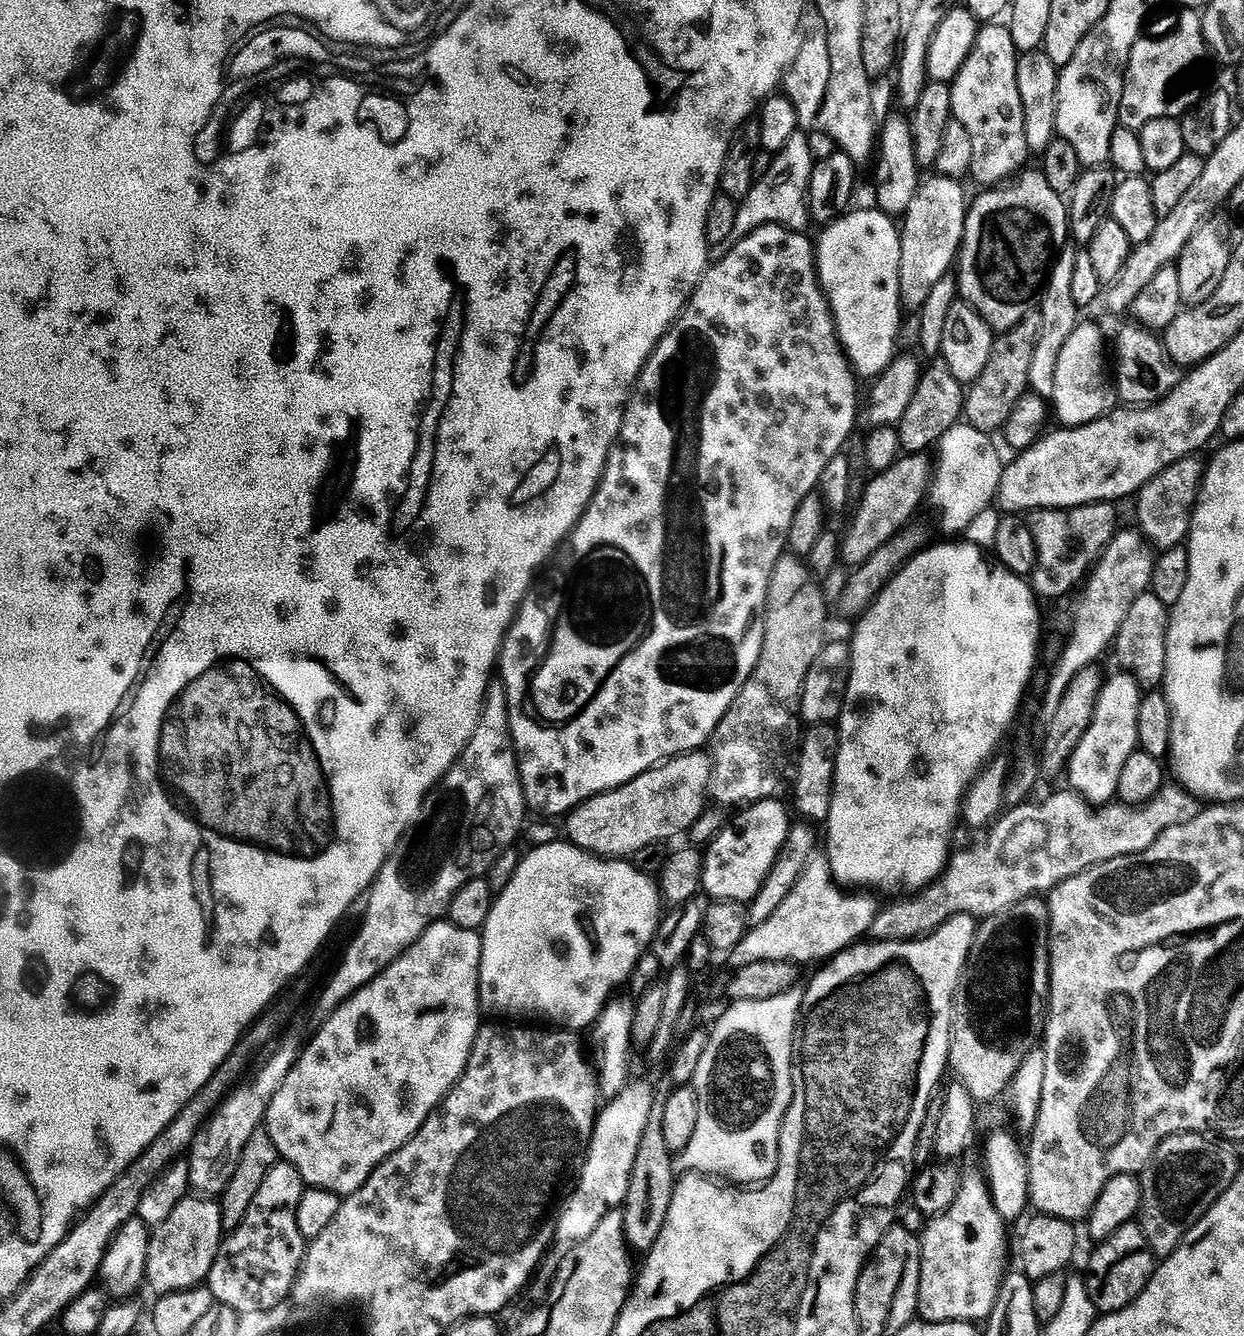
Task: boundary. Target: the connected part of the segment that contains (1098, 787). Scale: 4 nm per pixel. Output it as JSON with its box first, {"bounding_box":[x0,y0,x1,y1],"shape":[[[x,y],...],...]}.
{"bounding_box":[1066,670,1142,806],"shape":[[[1116,670],[1116,673],[1105,679],[1094,706],[1094,718],[1082,734],[1082,742],[1068,760],[1066,777],[1071,791],[1076,792],[1093,806],[1111,803],[1118,792],[1122,770],[1127,760],[1137,752],[1139,745],[1138,712],[1142,697],[1140,683],[1128,672]]]}

